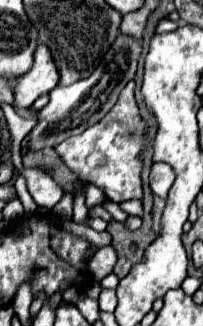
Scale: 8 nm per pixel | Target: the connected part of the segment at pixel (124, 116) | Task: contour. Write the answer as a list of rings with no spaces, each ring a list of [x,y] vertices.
[[[128,82],[114,108],[98,124],[90,126],[80,136],[60,142],[56,152],[80,180],[98,186],[110,200],[122,202],[130,198],[142,198],[142,134],[144,122],[134,100],[134,82]]]

